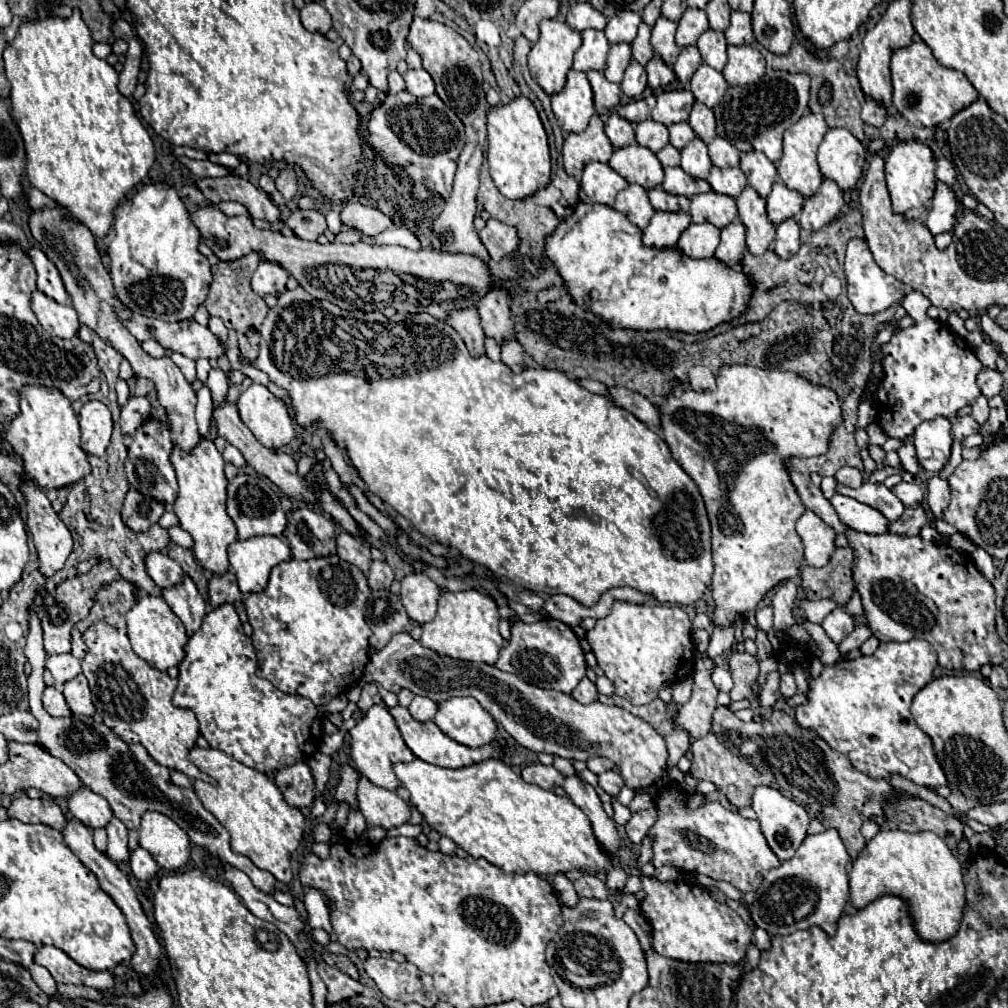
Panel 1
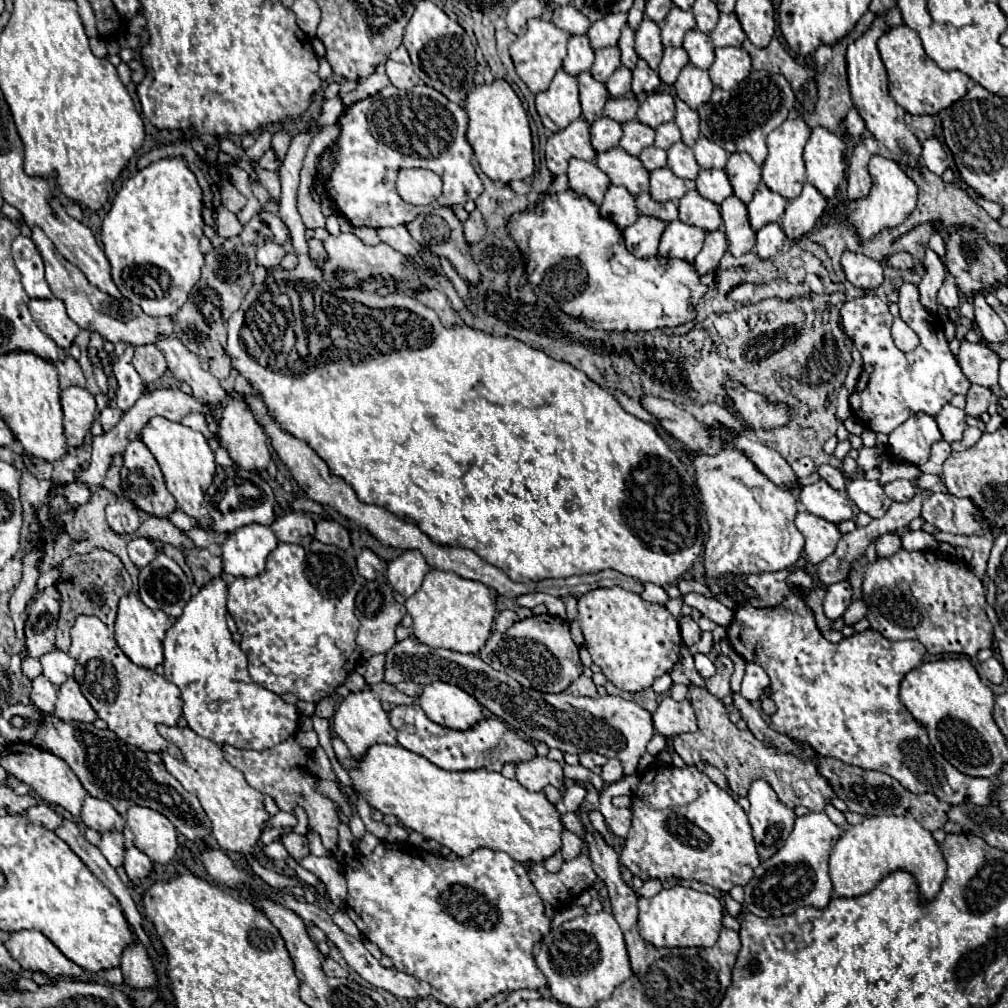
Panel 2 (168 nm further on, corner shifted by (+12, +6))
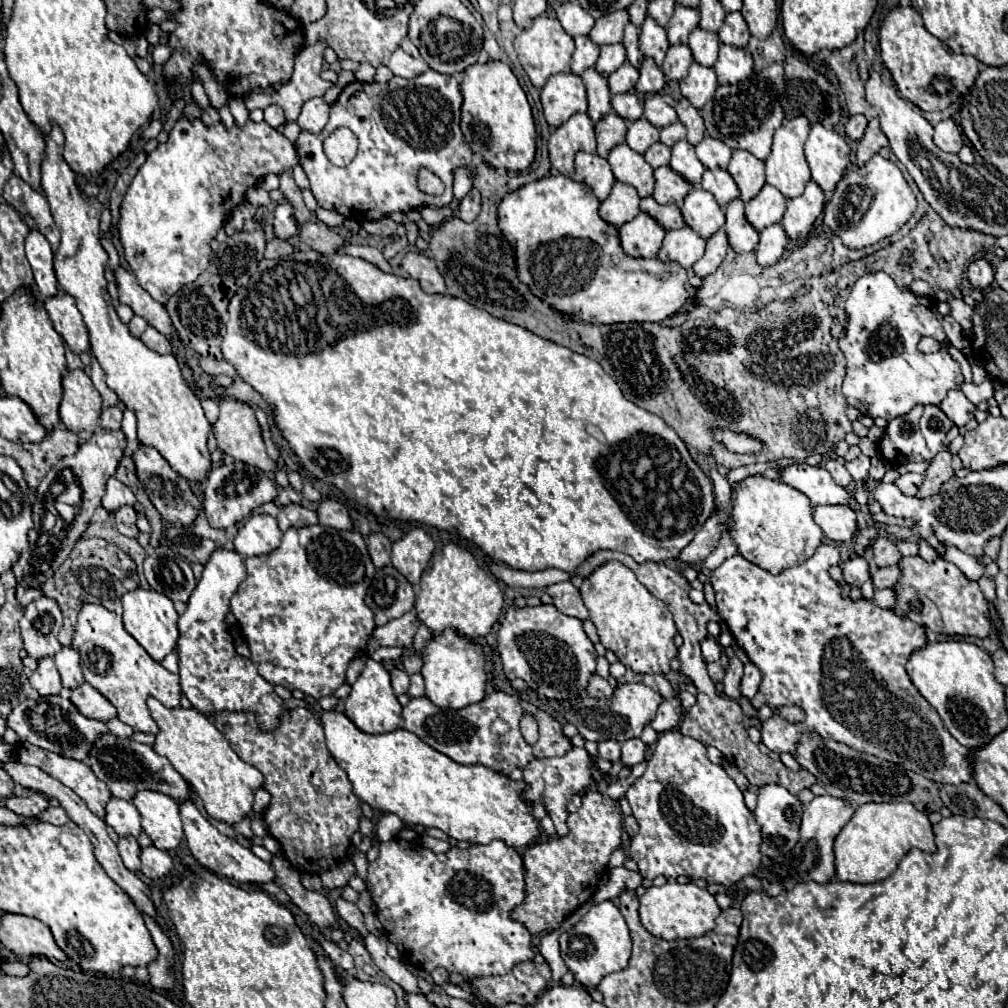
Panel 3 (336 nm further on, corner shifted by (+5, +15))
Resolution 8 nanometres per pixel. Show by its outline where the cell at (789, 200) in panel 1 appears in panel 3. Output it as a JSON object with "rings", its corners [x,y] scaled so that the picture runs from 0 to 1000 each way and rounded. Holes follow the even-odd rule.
{"rings":[[[759,183],[755,190],[745,196],[739,204],[739,216],[745,220],[747,226],[753,230],[769,220],[775,220],[777,210],[779,210],[781,196],[765,183]]]}

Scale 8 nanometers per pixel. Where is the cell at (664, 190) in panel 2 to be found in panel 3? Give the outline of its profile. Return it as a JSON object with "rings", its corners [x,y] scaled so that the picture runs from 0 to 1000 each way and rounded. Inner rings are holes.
{"rings":[[[656,165],[650,169],[650,190],[648,196],[654,202],[670,200],[672,204],[678,202],[678,196],[684,192],[688,183],[682,183],[678,175],[674,175],[666,165]]]}

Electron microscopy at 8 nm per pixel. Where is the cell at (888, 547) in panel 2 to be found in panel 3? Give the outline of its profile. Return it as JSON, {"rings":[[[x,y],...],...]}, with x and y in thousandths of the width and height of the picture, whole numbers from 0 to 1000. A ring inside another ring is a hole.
{"rings":[[[870,534],[864,544],[866,544],[866,552],[868,552],[870,562],[888,562],[894,556],[894,548],[892,548],[888,536]]]}

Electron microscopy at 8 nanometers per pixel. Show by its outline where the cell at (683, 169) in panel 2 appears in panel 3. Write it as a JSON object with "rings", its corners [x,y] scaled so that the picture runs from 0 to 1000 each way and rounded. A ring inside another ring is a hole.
{"rings":[[[674,139],[668,145],[668,153],[666,153],[666,167],[676,173],[682,181],[686,183],[693,183],[695,175],[699,171],[699,165],[693,161],[693,157],[689,155],[689,145],[684,143],[682,139]]]}

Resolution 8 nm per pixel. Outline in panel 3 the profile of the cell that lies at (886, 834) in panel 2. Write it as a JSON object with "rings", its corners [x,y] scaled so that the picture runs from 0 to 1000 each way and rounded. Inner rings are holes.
{"rings":[[[856,798],[848,804],[846,812],[828,831],[828,871],[846,877],[874,875],[888,865],[892,851],[896,851],[904,841],[912,841],[920,847],[928,845],[928,827],[920,808],[912,806],[906,798]]]}

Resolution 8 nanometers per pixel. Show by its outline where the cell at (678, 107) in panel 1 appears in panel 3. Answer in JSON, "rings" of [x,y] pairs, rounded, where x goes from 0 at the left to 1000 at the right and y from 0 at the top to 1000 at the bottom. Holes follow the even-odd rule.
{"rings":[[[646,93],[640,97],[640,117],[650,127],[660,127],[672,119],[670,99],[664,93]]]}

